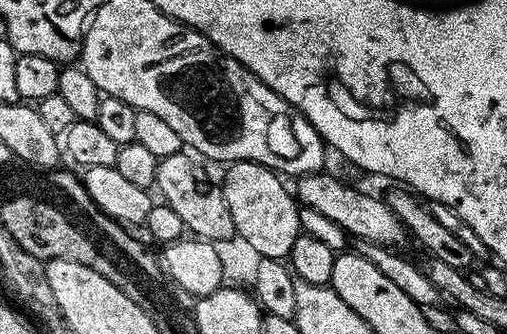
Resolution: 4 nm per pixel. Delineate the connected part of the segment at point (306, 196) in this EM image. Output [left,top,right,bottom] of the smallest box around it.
[295,173,407,248]

